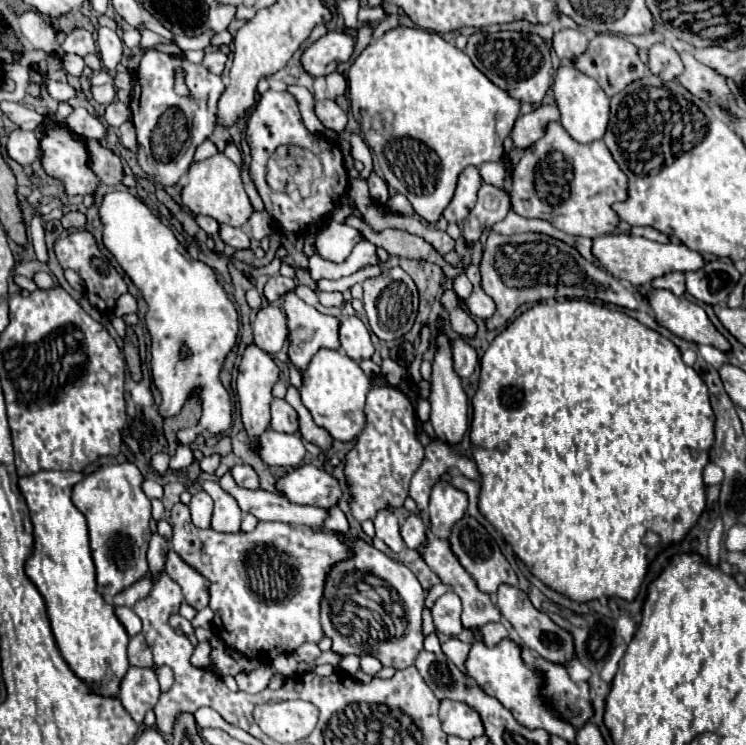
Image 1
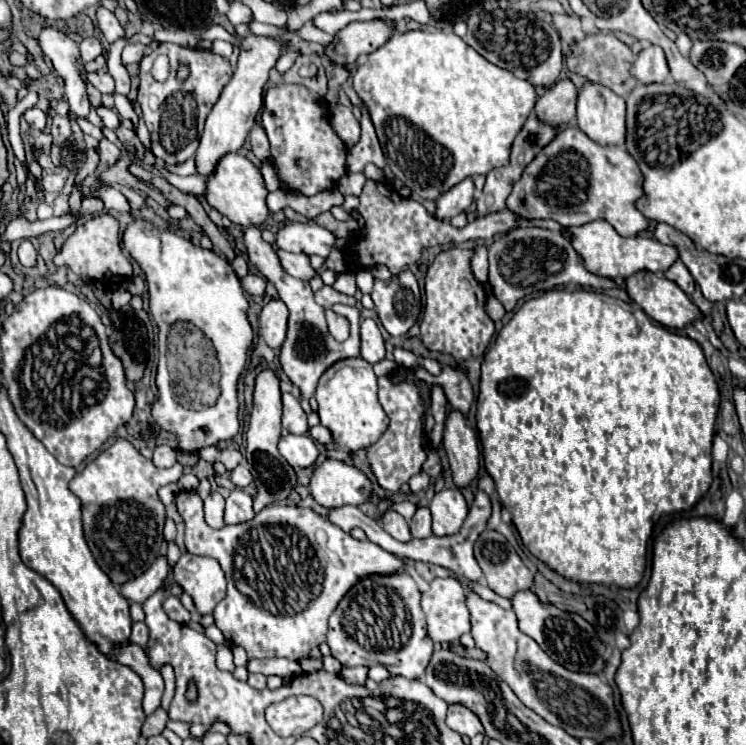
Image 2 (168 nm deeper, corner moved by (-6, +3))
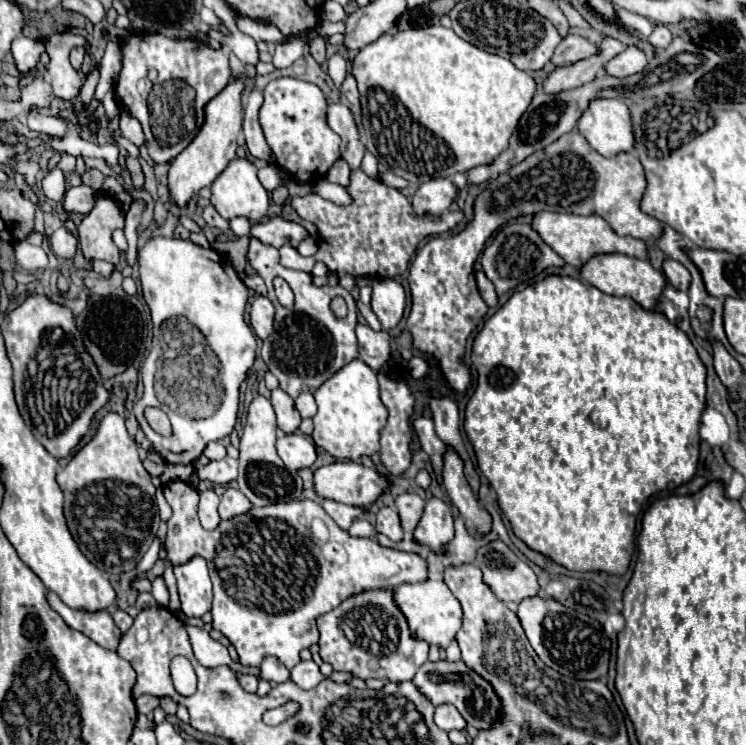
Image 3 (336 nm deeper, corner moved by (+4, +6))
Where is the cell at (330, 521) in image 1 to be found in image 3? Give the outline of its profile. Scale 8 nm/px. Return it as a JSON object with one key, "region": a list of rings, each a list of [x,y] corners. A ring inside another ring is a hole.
{"region":[[[355,520],[353,524],[351,524],[351,528],[347,530],[351,536],[375,536],[375,528],[373,528],[373,524],[371,522],[367,522],[367,520]]]}

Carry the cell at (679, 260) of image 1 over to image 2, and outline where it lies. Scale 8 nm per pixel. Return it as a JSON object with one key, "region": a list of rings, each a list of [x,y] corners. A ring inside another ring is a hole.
{"region":[[[597,219],[591,223],[585,223],[581,227],[565,227],[563,235],[571,241],[577,255],[581,257],[587,271],[601,275],[601,277],[629,277],[637,271],[653,271],[653,273],[665,273],[673,261],[677,259],[677,249],[671,245],[663,245],[649,237],[621,237],[605,219]]]}

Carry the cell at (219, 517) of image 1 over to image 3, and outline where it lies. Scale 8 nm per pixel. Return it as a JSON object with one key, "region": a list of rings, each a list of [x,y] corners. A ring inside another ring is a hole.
{"region":[[[227,488],[219,504],[219,516],[221,520],[229,520],[233,516],[245,514],[247,510],[251,510],[251,506],[253,504],[249,504],[249,500],[237,488]]]}

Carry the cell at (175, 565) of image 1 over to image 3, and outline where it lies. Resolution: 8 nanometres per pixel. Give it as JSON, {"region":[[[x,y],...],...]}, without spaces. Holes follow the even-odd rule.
{"region":[[[193,556],[185,564],[173,566],[179,598],[181,598],[181,610],[185,616],[203,616],[211,610],[211,580],[207,562],[201,556]]]}

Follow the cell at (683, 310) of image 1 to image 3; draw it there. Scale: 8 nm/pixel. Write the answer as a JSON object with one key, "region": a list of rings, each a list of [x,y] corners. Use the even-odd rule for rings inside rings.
{"region":[[[623,254],[593,256],[581,268],[581,276],[585,280],[589,280],[601,292],[611,294],[611,296],[627,296],[627,298],[635,300],[645,310],[653,310],[665,290],[665,276],[661,270],[655,270],[649,260],[637,260],[637,258],[629,258]]]}

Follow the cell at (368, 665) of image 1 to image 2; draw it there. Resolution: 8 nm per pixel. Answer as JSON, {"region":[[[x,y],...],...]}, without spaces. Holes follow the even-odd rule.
{"region":[[[345,667],[341,669],[339,673],[347,683],[353,683],[353,685],[365,685],[365,679],[367,679],[367,667]]]}

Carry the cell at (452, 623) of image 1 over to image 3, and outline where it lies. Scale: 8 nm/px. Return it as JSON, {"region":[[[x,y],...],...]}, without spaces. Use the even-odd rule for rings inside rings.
{"region":[[[427,578],[417,584],[401,584],[401,588],[395,590],[395,600],[403,610],[413,636],[419,640],[425,640],[439,648],[447,648],[461,628],[461,604],[449,592],[447,584],[441,578]]]}

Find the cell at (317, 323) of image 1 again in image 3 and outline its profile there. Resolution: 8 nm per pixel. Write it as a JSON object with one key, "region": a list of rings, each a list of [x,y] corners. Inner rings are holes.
{"region":[[[249,238],[249,250],[247,260],[253,266],[253,270],[265,280],[267,284],[267,298],[275,306],[275,332],[263,342],[261,356],[269,370],[277,376],[279,386],[291,396],[297,398],[301,392],[313,392],[317,386],[321,386],[333,372],[343,368],[349,360],[357,358],[357,338],[355,338],[355,324],[357,324],[357,304],[355,298],[341,286],[321,286],[315,288],[311,284],[311,274],[289,270],[279,264],[279,252],[273,246],[267,246],[259,242],[257,238]],[[283,278],[293,294],[295,294],[295,306],[285,308],[277,302],[277,296],[273,292],[273,280]],[[335,296],[343,296],[347,302],[347,318],[337,320],[329,308],[331,300]]]}

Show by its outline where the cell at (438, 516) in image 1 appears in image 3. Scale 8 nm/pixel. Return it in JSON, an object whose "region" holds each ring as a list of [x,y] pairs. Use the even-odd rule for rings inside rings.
{"region":[[[429,498],[425,512],[415,528],[415,540],[427,548],[441,548],[453,538],[451,508],[441,498]]]}

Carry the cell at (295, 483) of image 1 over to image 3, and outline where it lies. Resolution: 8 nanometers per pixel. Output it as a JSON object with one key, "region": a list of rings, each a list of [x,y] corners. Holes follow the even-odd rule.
{"region":[[[333,462],[313,474],[319,498],[351,506],[371,506],[387,488],[387,480],[377,470],[357,462]]]}

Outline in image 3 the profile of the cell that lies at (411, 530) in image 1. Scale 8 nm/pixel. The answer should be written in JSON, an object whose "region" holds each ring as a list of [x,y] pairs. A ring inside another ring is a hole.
{"region":[[[401,494],[395,498],[397,510],[399,510],[399,518],[401,518],[401,526],[405,532],[405,538],[411,540],[413,538],[413,530],[421,520],[423,508],[425,508],[425,500],[419,498],[417,494]]]}

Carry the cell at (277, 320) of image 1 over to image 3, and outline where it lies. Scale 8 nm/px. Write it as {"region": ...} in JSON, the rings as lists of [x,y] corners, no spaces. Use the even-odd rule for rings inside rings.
{"region":[[[257,296],[251,304],[251,328],[259,340],[265,340],[273,330],[273,314],[275,308],[267,296]]]}

